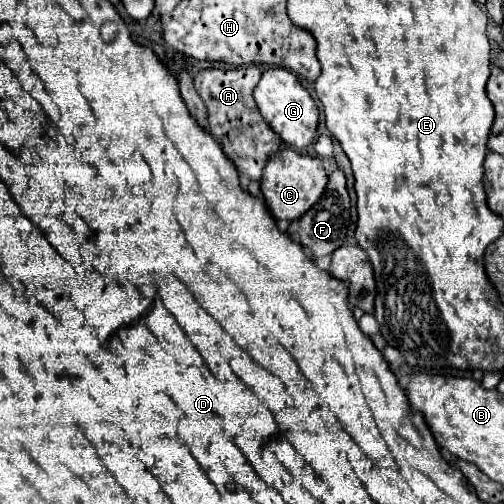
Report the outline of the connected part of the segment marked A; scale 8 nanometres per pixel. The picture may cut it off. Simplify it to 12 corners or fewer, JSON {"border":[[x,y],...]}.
{"border":[[261,67],[195,75],[209,133],[241,175],[259,181],[279,137],[253,89]]}

